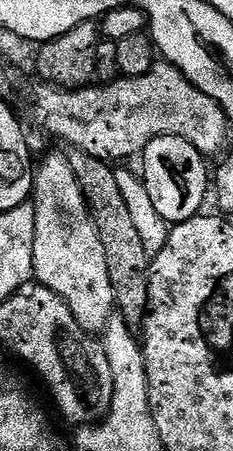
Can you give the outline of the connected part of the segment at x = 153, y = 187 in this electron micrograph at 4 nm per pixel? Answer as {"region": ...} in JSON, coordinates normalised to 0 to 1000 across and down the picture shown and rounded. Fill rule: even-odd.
{"region":[[[682,299],[670,308],[648,308],[635,328],[609,337],[618,353],[618,384],[609,399],[627,415],[627,426],[644,428],[644,439],[661,446],[661,457],[678,472],[725,499],[751,499],[824,486],[863,475],[876,439],[901,432],[901,370],[884,364],[880,346],[863,344],[815,313],[798,313],[760,299]]]}

